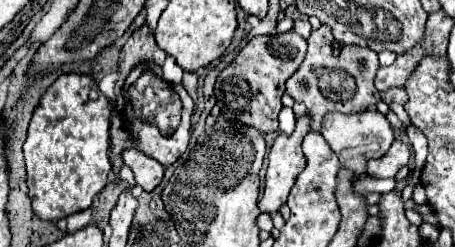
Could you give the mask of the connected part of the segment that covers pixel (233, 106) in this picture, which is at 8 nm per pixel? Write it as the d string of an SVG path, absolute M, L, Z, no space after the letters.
M296 32L276 36L254 36L240 54L228 64L216 82L214 94L226 120L240 122L260 130L260 134L278 130L278 112L282 110L282 94L286 80L300 68L306 56L306 40Z

